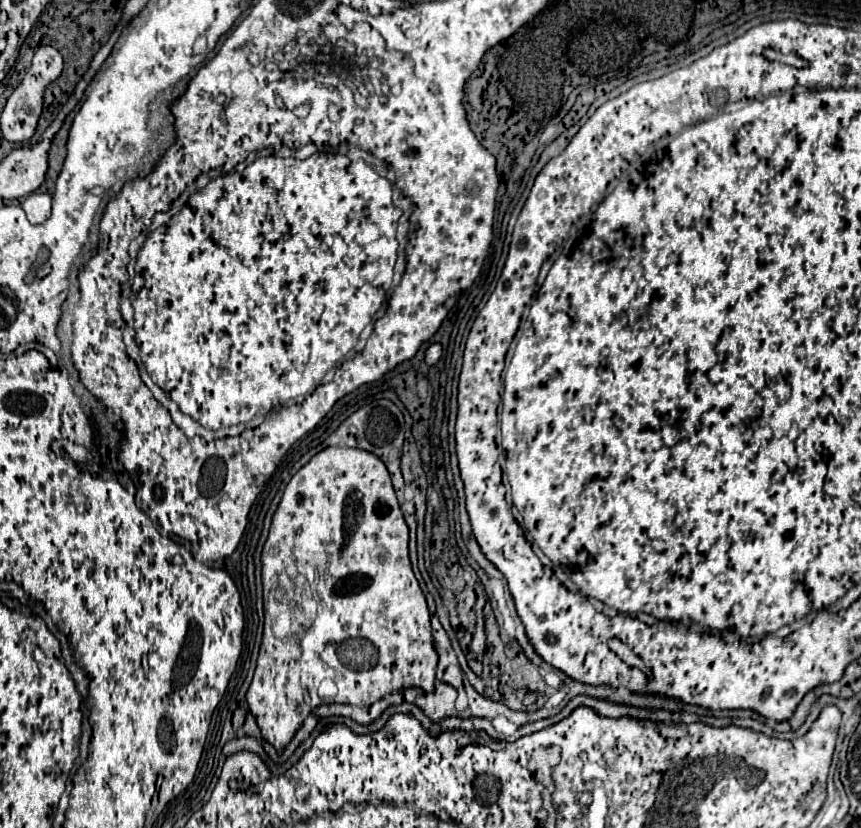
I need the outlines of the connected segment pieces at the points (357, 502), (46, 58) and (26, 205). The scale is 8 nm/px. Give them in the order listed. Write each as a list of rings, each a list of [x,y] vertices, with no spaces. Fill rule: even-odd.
[[[325,447],[315,457],[311,457],[311,461],[307,465],[303,465],[291,477],[291,481],[289,481],[289,485],[283,493],[283,499],[281,499],[275,515],[273,515],[271,531],[269,531],[269,537],[265,541],[261,561],[263,561],[265,631],[263,631],[263,643],[261,643],[253,683],[247,691],[247,703],[249,703],[249,709],[251,709],[253,717],[257,719],[257,725],[261,729],[263,739],[267,743],[271,743],[277,753],[283,753],[283,749],[291,743],[295,733],[303,727],[303,721],[313,713],[315,707],[321,705],[321,699],[317,695],[317,687],[323,679],[333,679],[335,681],[335,685],[339,689],[339,693],[335,697],[335,703],[345,703],[345,705],[353,705],[353,707],[361,707],[361,709],[369,709],[373,703],[385,699],[387,695],[399,693],[399,691],[409,689],[409,687],[419,687],[425,693],[435,691],[435,673],[437,673],[439,655],[435,651],[435,639],[433,639],[433,633],[431,633],[431,619],[429,619],[427,601],[425,601],[425,595],[419,587],[419,581],[415,579],[415,573],[413,573],[411,561],[409,561],[409,527],[403,519],[399,501],[395,497],[389,471],[377,455],[373,455],[371,451],[353,449],[353,447]],[[351,639],[361,639],[361,641],[357,641],[357,645],[359,645],[357,649],[359,649],[361,657],[365,655],[365,659],[357,659],[357,657],[345,659],[345,657],[339,655],[339,651]]]
[[[39,47],[35,51],[35,57],[33,57],[33,65],[31,69],[25,73],[21,85],[11,93],[3,113],[1,113],[1,131],[3,131],[3,137],[11,143],[23,143],[27,139],[31,139],[35,135],[35,129],[37,129],[37,121],[41,117],[41,111],[43,111],[43,93],[45,89],[49,87],[49,83],[53,83],[63,71],[63,59],[59,55],[59,51],[55,47]]]
[[[31,193],[21,201],[21,207],[33,225],[43,223],[51,217],[51,205],[53,205],[51,195],[43,195],[43,193]]]

